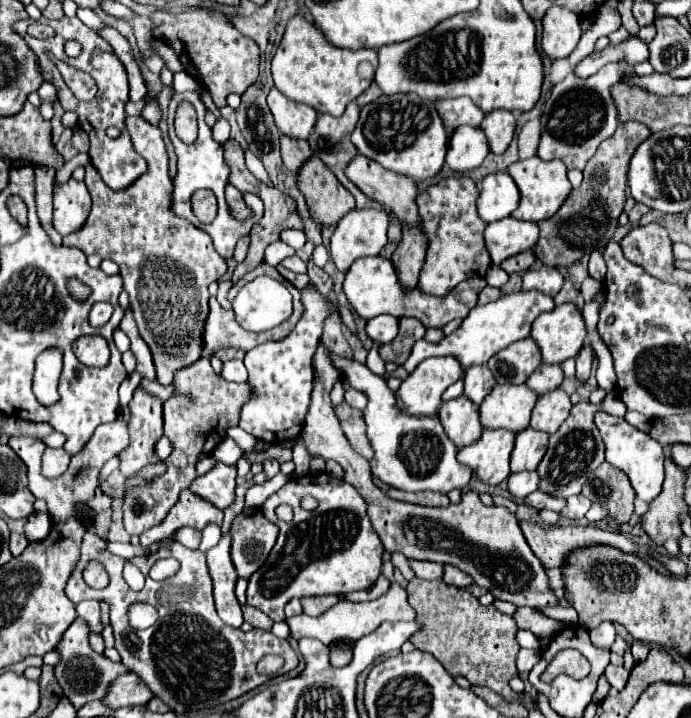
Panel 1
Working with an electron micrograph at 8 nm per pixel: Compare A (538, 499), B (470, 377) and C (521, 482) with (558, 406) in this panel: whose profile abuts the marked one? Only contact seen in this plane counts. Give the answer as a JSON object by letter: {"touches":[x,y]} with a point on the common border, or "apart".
{"A":"apart","B":"apart","C":"apart"}

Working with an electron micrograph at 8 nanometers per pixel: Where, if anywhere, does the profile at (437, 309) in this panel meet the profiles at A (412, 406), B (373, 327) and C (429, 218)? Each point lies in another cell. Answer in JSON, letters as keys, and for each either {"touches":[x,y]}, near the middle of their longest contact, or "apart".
{"A":"apart","B":{"touches":[383,314]},"C":{"touches":[450,289]}}

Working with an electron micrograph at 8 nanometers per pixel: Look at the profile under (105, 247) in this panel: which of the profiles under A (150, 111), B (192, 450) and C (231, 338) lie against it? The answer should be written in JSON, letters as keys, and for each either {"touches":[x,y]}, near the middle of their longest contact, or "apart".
{"A":{"touches":[147,121]},"B":{"touches":[184,366]},"C":{"touches":[203,325]}}

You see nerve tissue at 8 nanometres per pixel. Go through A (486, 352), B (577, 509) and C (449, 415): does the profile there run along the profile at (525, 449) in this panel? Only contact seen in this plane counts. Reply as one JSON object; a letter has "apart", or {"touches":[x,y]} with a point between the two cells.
{"A":"apart","B":"apart","C":"apart"}

